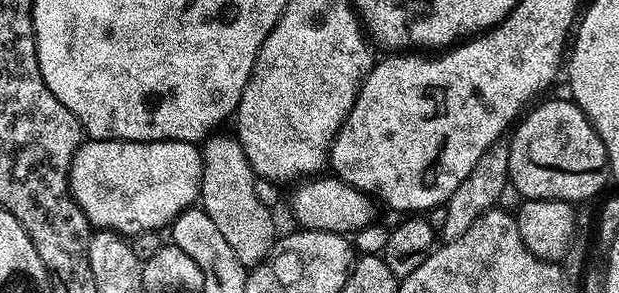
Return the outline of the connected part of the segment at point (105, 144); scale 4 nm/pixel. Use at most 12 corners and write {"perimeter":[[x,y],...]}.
{"perimeter":[[81,142],[69,189],[93,227],[171,227],[195,207],[194,142]]}

